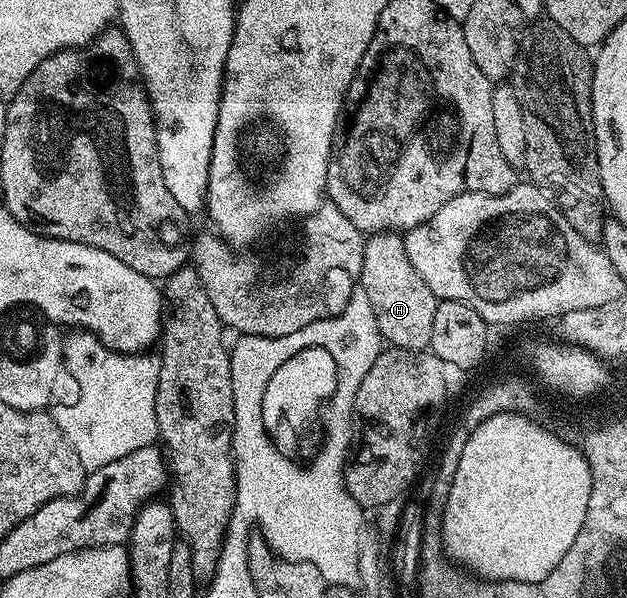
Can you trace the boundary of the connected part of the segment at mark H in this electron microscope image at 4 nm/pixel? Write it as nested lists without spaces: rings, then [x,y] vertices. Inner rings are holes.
[[[383,231],[366,237],[360,287],[372,303],[372,311],[376,311],[376,323],[387,344],[418,352],[429,348],[439,298],[412,267],[401,232]]]

